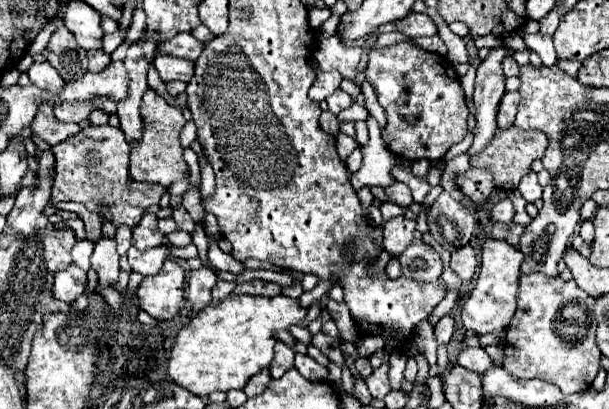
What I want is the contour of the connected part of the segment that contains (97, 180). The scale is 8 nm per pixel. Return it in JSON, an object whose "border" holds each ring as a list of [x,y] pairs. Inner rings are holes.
{"border":[[[88,125],[80,129],[78,135],[54,145],[52,153],[56,157],[52,201],[54,203],[60,203],[60,201],[82,203],[88,211],[98,213],[102,217],[102,223],[110,221],[114,227],[128,225],[132,229],[142,219],[144,211],[156,205],[162,193],[166,191],[166,187],[162,185],[136,183],[128,177],[130,145],[126,143],[126,137],[120,127]],[[102,207],[106,207],[112,213],[112,219],[106,219],[102,215]]]}

